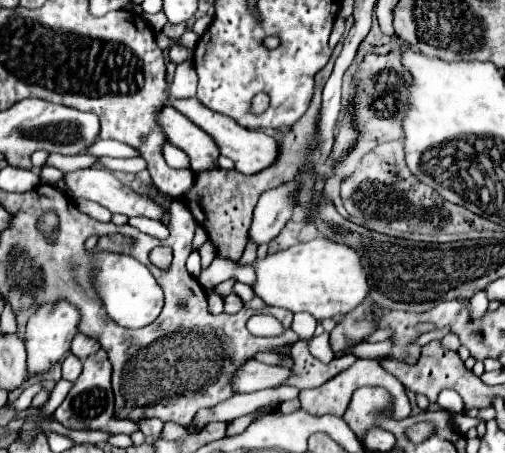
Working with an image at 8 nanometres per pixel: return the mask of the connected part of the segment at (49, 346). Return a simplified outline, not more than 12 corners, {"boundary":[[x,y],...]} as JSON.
{"boundary":[[69,302],[45,304],[29,318],[31,378],[63,360],[77,334]]}

